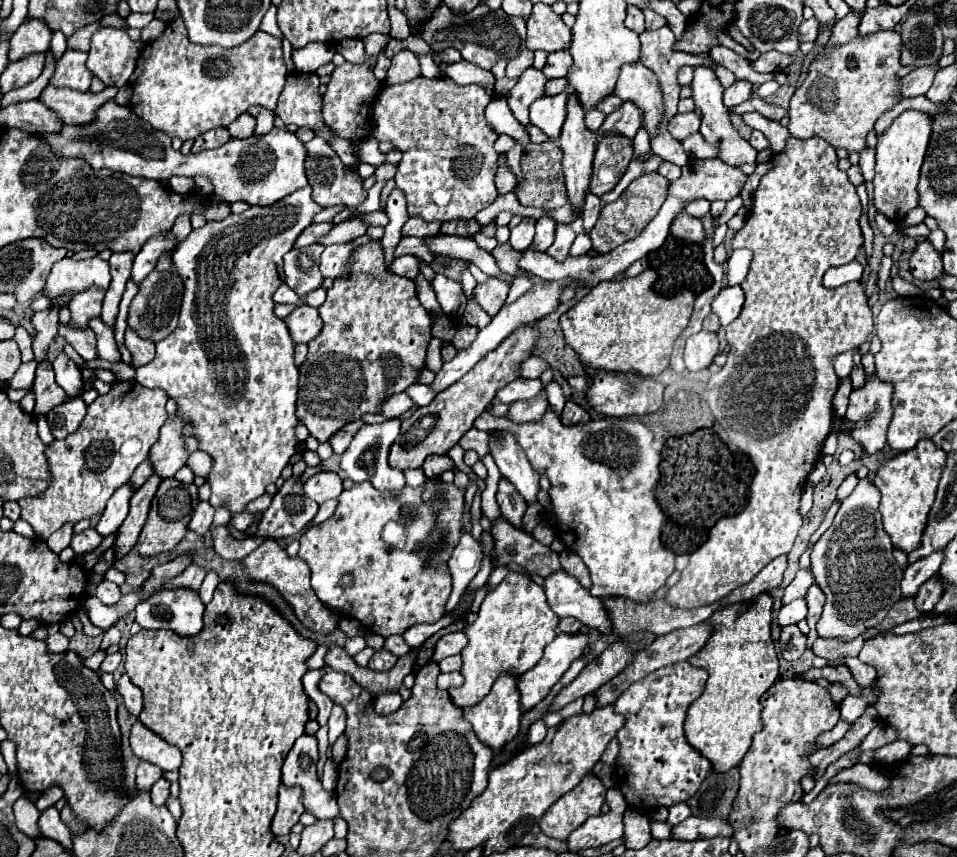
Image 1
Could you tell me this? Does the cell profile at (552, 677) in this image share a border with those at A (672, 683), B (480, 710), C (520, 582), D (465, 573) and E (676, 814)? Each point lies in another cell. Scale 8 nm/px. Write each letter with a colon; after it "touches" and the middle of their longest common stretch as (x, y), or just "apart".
A: apart
B: touches (520, 694)
C: touches (542, 654)
D: apart
E: apart

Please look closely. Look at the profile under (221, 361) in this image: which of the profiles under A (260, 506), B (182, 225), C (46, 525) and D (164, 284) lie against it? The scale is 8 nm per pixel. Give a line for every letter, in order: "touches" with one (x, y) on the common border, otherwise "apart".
A: touches (252, 500)
B: touches (186, 237)
C: touches (152, 388)
D: touches (179, 305)

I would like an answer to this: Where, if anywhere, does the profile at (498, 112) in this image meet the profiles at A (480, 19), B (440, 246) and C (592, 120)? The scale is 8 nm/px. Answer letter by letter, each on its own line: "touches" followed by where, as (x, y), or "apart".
A: apart
B: apart
C: apart

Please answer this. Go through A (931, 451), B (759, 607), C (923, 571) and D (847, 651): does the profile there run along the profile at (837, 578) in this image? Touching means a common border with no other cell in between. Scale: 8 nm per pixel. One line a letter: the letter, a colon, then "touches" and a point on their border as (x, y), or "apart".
A: touches (881, 514)
B: apart
C: touches (900, 584)
D: touches (839, 638)

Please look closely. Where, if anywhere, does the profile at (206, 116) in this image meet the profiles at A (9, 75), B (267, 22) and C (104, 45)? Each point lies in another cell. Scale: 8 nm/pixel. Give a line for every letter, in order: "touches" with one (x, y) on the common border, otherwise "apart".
A: apart
B: touches (270, 34)
C: touches (135, 64)

